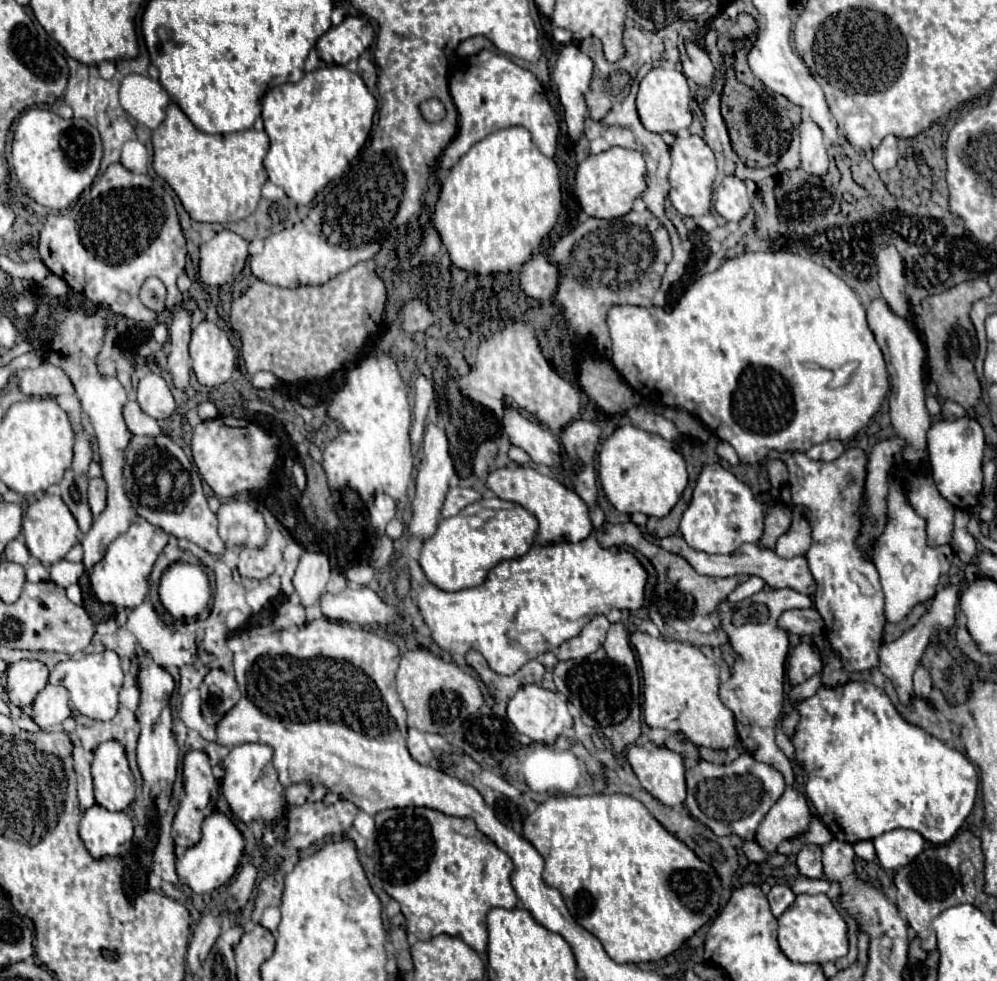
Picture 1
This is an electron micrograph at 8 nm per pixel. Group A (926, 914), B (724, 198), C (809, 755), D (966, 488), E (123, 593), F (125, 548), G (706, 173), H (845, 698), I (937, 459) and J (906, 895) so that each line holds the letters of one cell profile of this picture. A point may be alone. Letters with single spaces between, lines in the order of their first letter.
A J
B
C H
D I
E F
G

